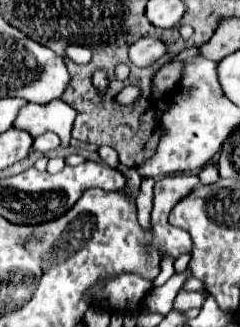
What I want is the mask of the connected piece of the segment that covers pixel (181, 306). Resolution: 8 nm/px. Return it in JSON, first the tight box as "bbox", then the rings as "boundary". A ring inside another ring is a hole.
{"bbox":[174,290,204,310],"boundary":[[[180,290],[178,296],[174,298],[174,310],[188,310],[188,308],[200,308],[204,302],[204,296],[200,292],[188,292],[188,290]]]}

